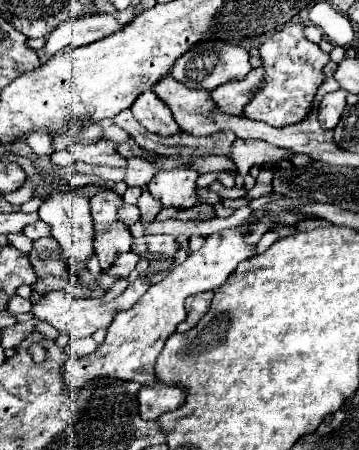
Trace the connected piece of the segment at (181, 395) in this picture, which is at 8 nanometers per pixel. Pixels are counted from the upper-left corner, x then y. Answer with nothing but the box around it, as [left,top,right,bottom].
[137,384,185,420]

